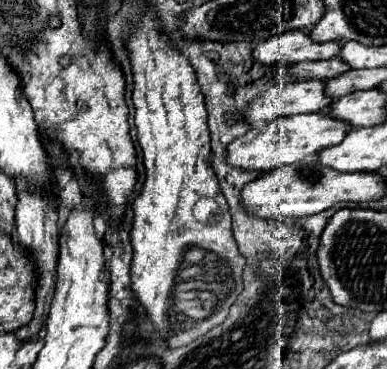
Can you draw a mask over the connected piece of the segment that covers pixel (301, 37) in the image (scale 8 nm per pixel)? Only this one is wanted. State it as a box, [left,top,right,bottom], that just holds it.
[253,30,343,64]

